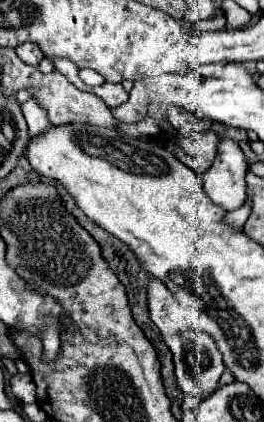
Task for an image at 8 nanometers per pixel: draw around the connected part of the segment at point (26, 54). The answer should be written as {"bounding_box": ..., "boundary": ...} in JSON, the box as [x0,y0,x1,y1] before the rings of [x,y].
{"bounding_box":[16,42,44,66],"boundary":[[[30,42],[20,44],[20,46],[16,48],[16,54],[18,54],[18,58],[20,58],[22,62],[32,64],[32,66],[36,66],[36,64],[44,58],[44,54],[42,54],[40,48],[30,48]]]}

